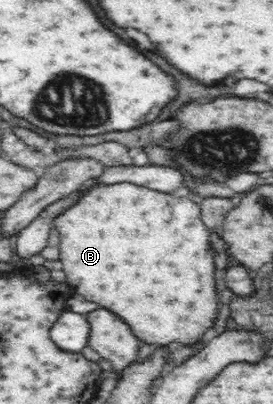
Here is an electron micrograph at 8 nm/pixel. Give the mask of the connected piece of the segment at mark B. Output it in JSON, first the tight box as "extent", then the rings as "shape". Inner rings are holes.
{"extent":[54,183,221,352],"shape":[[[118,183],[118,185],[112,185],[112,187],[100,185],[100,187],[90,189],[82,197],[82,201],[78,201],[76,207],[66,211],[62,217],[56,217],[56,221],[54,221],[54,226],[59,231],[60,260],[62,261],[68,285],[79,296],[100,305],[103,309],[112,311],[114,315],[118,315],[124,321],[124,324],[130,327],[132,335],[139,343],[148,345],[148,347],[156,347],[156,352],[158,350],[168,351],[170,345],[173,345],[174,349],[176,347],[194,349],[196,345],[204,343],[204,339],[213,334],[213,327],[216,327],[216,323],[218,323],[218,313],[220,313],[218,305],[221,304],[218,297],[218,275],[221,271],[216,265],[214,252],[211,248],[210,235],[212,232],[204,227],[205,223],[202,223],[202,213],[200,213],[202,208],[200,205],[196,204],[192,199],[188,199],[188,197],[178,197],[176,199],[172,195],[150,191],[150,189],[144,189],[144,187],[138,187],[138,185],[132,183]]]}

